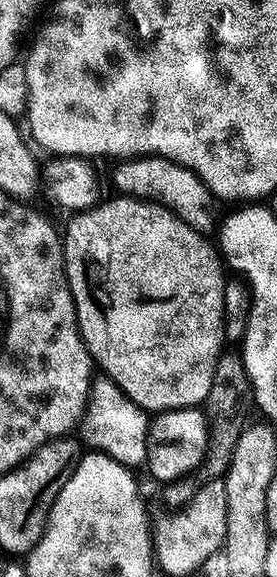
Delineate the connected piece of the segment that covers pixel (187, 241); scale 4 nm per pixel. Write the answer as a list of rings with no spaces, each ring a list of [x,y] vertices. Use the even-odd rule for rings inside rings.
[[[115,195],[115,200],[103,199],[94,205],[93,208],[87,208],[84,212],[73,213],[69,217],[70,221],[66,224],[66,232],[62,236],[62,260],[66,263],[66,281],[70,287],[70,293],[74,299],[74,309],[78,315],[78,332],[82,336],[82,340],[86,343],[86,349],[90,352],[91,361],[95,365],[98,364],[103,368],[105,379],[116,382],[116,386],[120,386],[120,390],[124,390],[124,394],[128,394],[128,398],[132,398],[132,402],[136,402],[136,406],[146,409],[147,413],[156,414],[159,412],[167,412],[172,408],[197,408],[205,405],[208,398],[208,390],[212,390],[212,378],[216,374],[216,362],[221,358],[224,345],[227,343],[226,331],[224,330],[224,286],[228,279],[227,273],[224,271],[224,261],[220,255],[219,249],[213,243],[210,244],[203,233],[192,230],[192,226],[188,226],[188,222],[184,222],[180,218],[176,218],[176,214],[172,214],[164,206],[152,203],[151,200],[137,200],[134,196]]]

